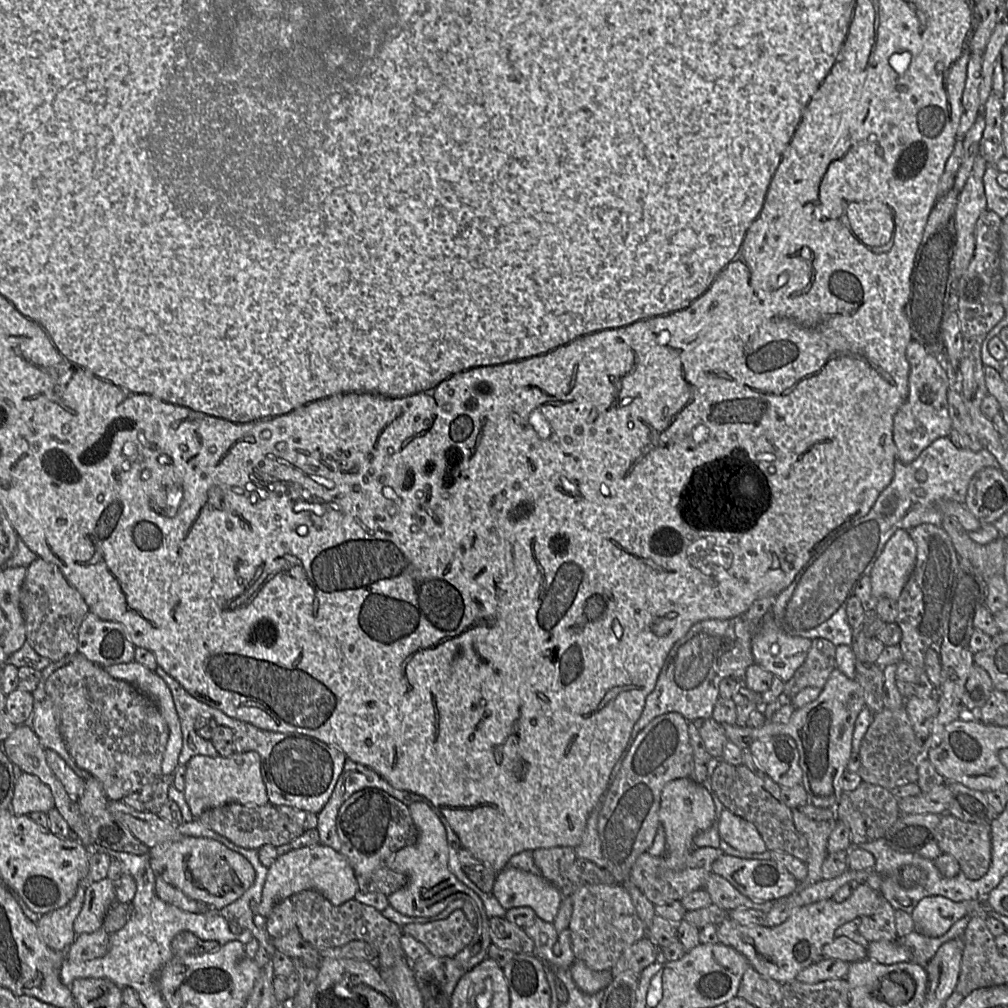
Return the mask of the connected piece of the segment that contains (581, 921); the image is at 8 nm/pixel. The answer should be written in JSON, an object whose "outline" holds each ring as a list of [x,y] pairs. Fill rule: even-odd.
{"outline":[[[585,885],[570,895],[573,912],[569,923],[572,950],[575,959],[583,961],[594,971],[611,970],[620,955],[631,945],[647,936],[647,926],[639,918],[627,890],[619,885]]]}

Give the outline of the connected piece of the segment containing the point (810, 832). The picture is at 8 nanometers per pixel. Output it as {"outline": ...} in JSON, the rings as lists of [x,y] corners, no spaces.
{"outline":[[[805,804],[792,809],[796,829],[804,835],[809,846],[806,861],[807,877],[798,882],[796,891],[822,880],[822,864],[827,856],[829,836],[836,825],[835,809],[826,809]]]}

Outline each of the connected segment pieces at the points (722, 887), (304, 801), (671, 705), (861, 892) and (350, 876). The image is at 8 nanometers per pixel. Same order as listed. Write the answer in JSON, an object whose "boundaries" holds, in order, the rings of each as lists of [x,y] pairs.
{"boundaries":[[[[713,872],[707,877],[703,888],[709,893],[713,904],[727,911],[750,908],[767,913],[775,905],[773,902],[753,902],[735,889],[728,880]]],[[[242,724],[234,730],[235,753],[255,751],[260,755],[261,773],[269,803],[291,806],[318,814],[328,802],[347,759],[345,753],[314,737],[280,733]]],[[[744,617],[708,619],[694,624],[671,648],[659,673],[653,691],[647,696],[643,711],[634,724],[621,757],[625,757],[638,733],[654,718],[676,712],[688,722],[712,718],[719,699],[719,685],[728,677],[742,679],[746,669],[754,663],[752,639],[759,626],[752,626]]],[[[865,882],[859,885],[843,902],[838,903],[833,899],[826,899],[801,906],[795,909],[786,921],[774,927],[763,925],[743,926],[729,917],[717,926],[718,941],[743,954],[749,961],[751,967],[758,973],[774,979],[783,985],[795,980],[803,969],[815,962],[815,957],[822,947],[834,939],[834,932],[837,928],[855,918],[873,914],[884,899],[879,891],[875,891]]],[[[316,844],[315,846],[292,849],[286,854],[278,856],[268,867],[258,914],[268,918],[275,905],[291,895],[305,890],[315,890],[334,906],[339,906],[353,899],[359,891],[359,886],[348,860],[333,848]]]]}

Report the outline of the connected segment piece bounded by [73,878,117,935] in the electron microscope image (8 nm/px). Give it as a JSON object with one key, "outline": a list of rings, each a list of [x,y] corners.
{"outline":[[[109,878],[90,883],[85,891],[82,909],[74,921],[77,935],[93,933],[103,927],[106,912],[116,899],[116,889]]]}

